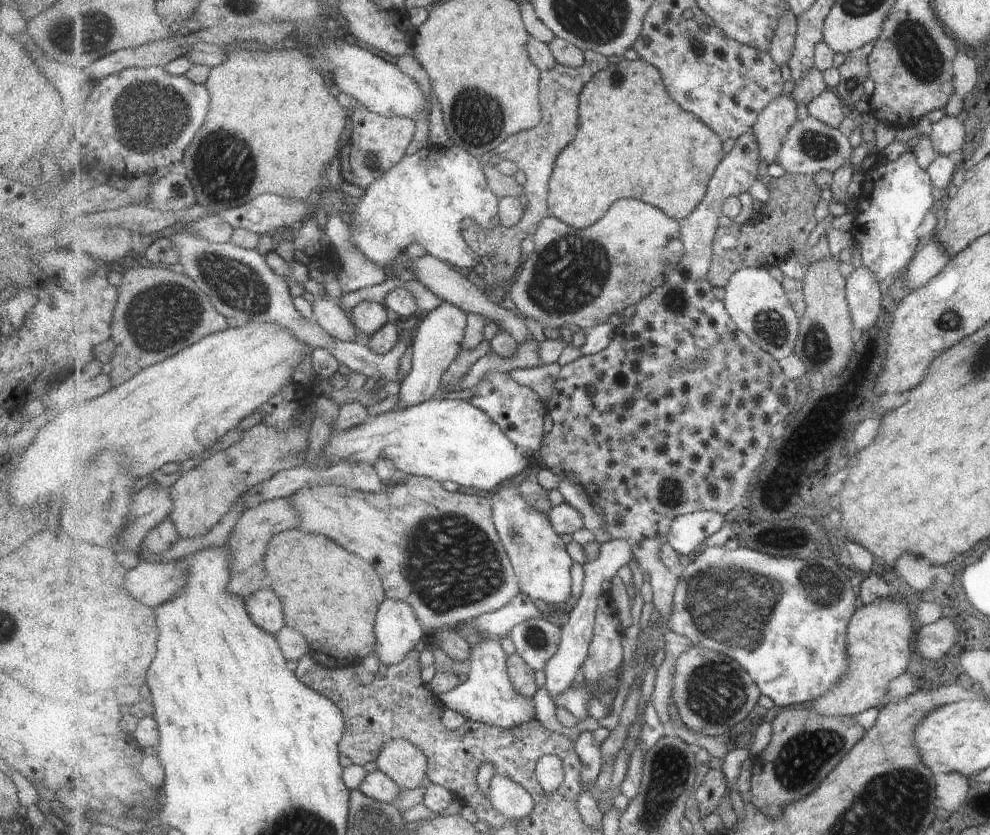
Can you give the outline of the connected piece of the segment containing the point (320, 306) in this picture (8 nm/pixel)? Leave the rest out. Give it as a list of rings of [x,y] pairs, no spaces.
[[[315,298],[311,303],[311,313],[316,318],[315,322],[319,323],[332,337],[348,343],[359,341],[358,329],[335,301]]]

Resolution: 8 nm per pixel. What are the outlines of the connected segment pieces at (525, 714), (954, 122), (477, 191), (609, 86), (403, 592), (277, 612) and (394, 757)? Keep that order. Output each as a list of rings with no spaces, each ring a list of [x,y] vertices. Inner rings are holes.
[[[487,634],[481,636],[479,642],[471,646],[471,650],[472,669],[468,679],[456,689],[439,695],[445,708],[455,710],[469,721],[485,723],[508,731],[525,727],[529,723],[536,723],[537,712],[535,712],[533,697],[527,698],[516,691],[508,671],[508,655],[501,648],[499,638]]]
[[[943,116],[937,122],[931,123],[928,139],[933,150],[938,155],[959,152],[962,149],[964,126],[962,122],[952,116]]]
[[[454,145],[450,149],[439,148],[435,146],[429,146],[416,152],[412,155],[405,155],[401,163],[394,166],[389,171],[386,171],[386,174],[382,176],[381,179],[375,181],[369,188],[364,191],[364,195],[359,199],[352,201],[352,207],[349,210],[349,214],[346,221],[349,221],[350,227],[352,228],[352,237],[358,249],[365,255],[369,260],[372,260],[375,264],[378,264],[380,267],[383,267],[387,270],[396,262],[399,262],[404,258],[405,248],[409,244],[420,244],[425,248],[426,252],[435,256],[443,262],[448,262],[450,265],[455,266],[460,271],[472,270],[477,264],[480,263],[480,256],[470,247],[470,244],[467,244],[467,241],[464,239],[462,233],[462,222],[465,219],[472,218],[475,220],[479,226],[482,226],[487,230],[495,230],[497,227],[501,227],[502,220],[500,217],[500,198],[491,190],[489,183],[487,182],[484,170],[482,169],[482,164],[479,163],[479,158],[473,156],[470,152],[467,152],[464,148]]]
[[[623,58],[620,59],[618,63],[611,64],[607,70],[595,73],[591,82],[588,82],[581,91],[579,114],[581,114],[579,132],[573,144],[569,144],[557,159],[549,183],[550,191],[548,196],[548,205],[551,215],[576,229],[583,230],[593,226],[595,222],[599,222],[599,220],[607,214],[607,210],[613,206],[613,202],[617,202],[619,198],[637,198],[637,200],[655,204],[657,208],[663,208],[663,212],[666,212],[667,216],[682,221],[690,214],[693,214],[693,211],[701,204],[709,188],[710,180],[714,178],[718,166],[728,155],[728,153],[725,153],[725,148],[723,148],[723,139],[721,139],[718,133],[716,133],[710,125],[705,124],[698,116],[687,112],[674,97],[670,95],[664,83],[662,72],[655,65],[641,58],[635,61]]]
[[[411,475],[408,480],[400,480],[378,493],[336,484],[316,484],[294,492],[288,499],[300,516],[297,529],[323,534],[375,564],[387,599],[410,604],[430,637],[441,628],[460,628],[481,614],[497,612],[522,592],[514,565],[495,526],[491,499],[485,495],[465,494],[461,489],[449,492],[435,479]]]
[[[271,588],[253,593],[251,598],[247,598],[246,607],[251,612],[251,618],[255,620],[255,624],[259,624],[259,628],[263,628],[265,632],[277,634],[285,628],[283,604]]]
[[[395,739],[384,745],[375,764],[403,789],[419,788],[428,779],[427,755],[422,748],[405,739]]]

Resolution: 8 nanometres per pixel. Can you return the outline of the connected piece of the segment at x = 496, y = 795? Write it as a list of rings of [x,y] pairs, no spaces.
[[[495,774],[489,782],[489,798],[508,819],[522,819],[534,811],[534,798],[524,786],[503,775]]]

